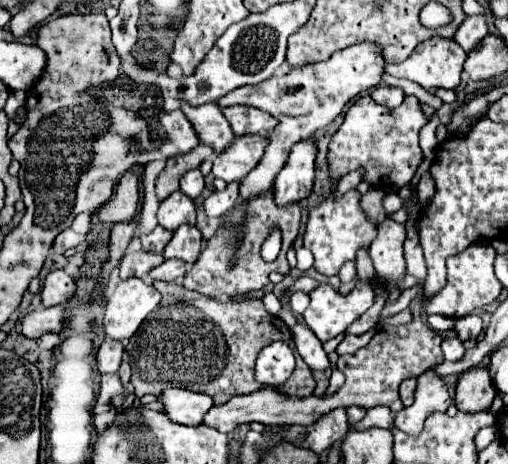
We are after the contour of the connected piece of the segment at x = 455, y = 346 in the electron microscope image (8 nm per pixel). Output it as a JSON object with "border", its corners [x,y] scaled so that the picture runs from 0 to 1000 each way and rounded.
{"border":[[[894,724],[894,728],[874,728],[870,733],[870,759],[874,759],[874,772],[894,780],[894,776],[906,776],[909,763],[913,763],[913,746],[909,737]]]}

